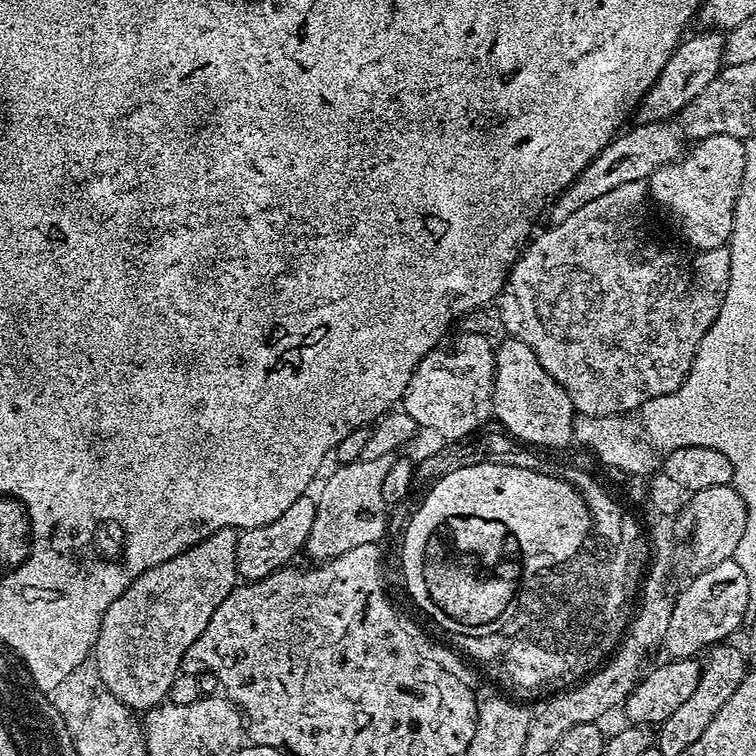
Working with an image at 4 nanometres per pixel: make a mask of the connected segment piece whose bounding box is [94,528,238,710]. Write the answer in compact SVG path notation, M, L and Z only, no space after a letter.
M223 528L210 534L210 538L170 558L170 562L162 562L162 566L154 566L154 570L146 570L138 578L134 578L131 586L121 596L114 598L114 602L110 602L110 610L106 610L102 618L94 649L94 665L105 692L133 710L155 708L167 701L170 682L174 682L177 672L181 671L180 663L186 650L194 646L198 634L202 634L210 618L214 618L214 610L222 606L222 598L230 595L238 583L237 535L237 529L234 528Z

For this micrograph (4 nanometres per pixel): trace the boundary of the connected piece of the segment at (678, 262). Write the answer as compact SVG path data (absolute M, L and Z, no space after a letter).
M643 180L638 182L626 182L622 186L614 186L614 190L609 190L606 194L602 194L602 198L594 198L594 202L586 202L586 206L581 206L579 210L574 210L574 214L570 214L570 218L566 218L566 222L558 222L548 226L548 229L539 236L533 235L529 239L526 247L521 251L520 257L516 259L516 264L513 266L511 272L508 273L508 280L504 283L504 289L500 291L498 297L498 305L500 304L500 320L504 323L504 328L509 337L514 340L521 340L526 342L526 346L530 346L530 350L534 350L534 354L538 358L538 362L542 362L542 366L546 370L546 374L550 374L550 378L554 378L554 382L558 382L568 392L568 397L572 403L573 409L582 414L592 416L619 416L621 414L635 413L643 404L650 402L654 398L658 398L662 394L670 394L674 390L678 390L678 386L682 386L682 382L686 378L686 374L692 369L694 362L694 354L698 350L698 346L702 342L702 338L710 330L710 326L714 322L714 318L718 318L718 310L724 301L726 294L726 286L730 278L730 254L727 247L715 248L709 252L697 251L693 254L691 251L683 250L679 252L676 248L667 248L664 244L659 244L658 241L652 237L652 232L648 229L648 204L650 205L650 197L648 194L647 183Z

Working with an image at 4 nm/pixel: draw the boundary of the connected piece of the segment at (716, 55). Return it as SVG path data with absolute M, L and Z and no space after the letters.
M702 30L698 35L689 38L683 39L677 45L666 66L651 84L650 90L640 100L636 116L641 123L659 123L675 117L686 102L692 101L713 81L723 67L724 36L721 33L715 30Z

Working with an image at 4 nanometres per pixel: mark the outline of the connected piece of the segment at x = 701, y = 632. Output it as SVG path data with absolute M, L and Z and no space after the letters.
M735 558L726 562L718 562L718 566L710 566L697 571L695 575L696 577L681 590L680 597L677 595L672 602L670 626L666 626L662 645L663 651L668 651L667 655L672 658L695 657L697 654L732 638L732 635L739 630L740 624L745 623L746 602L750 602L750 582Z

